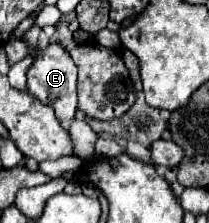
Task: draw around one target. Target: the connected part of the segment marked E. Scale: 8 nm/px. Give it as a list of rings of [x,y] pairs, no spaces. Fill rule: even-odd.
[[[57,40],[51,42],[45,48],[45,52],[39,58],[35,58],[33,66],[27,72],[27,88],[43,104],[51,106],[61,122],[73,120],[73,116],[77,112],[77,66],[71,60],[69,52],[61,46],[61,42],[57,42]]]

